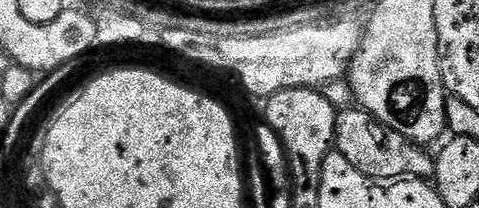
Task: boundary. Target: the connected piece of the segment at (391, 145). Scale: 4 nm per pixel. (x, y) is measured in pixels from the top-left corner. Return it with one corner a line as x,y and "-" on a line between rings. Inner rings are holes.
358,106
342,109
335,118
334,147
361,174
371,180
394,182
404,178
430,181
435,174
435,156
424,145
414,144
405,134
386,128
376,118

